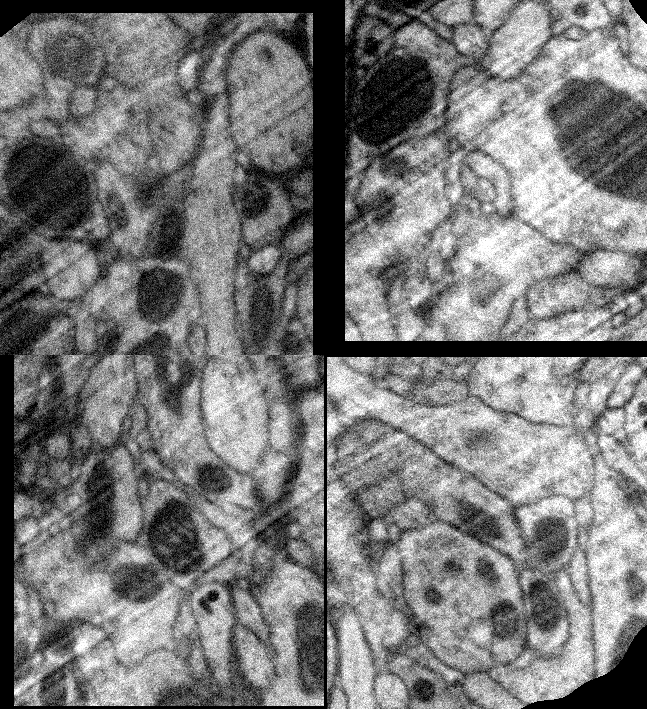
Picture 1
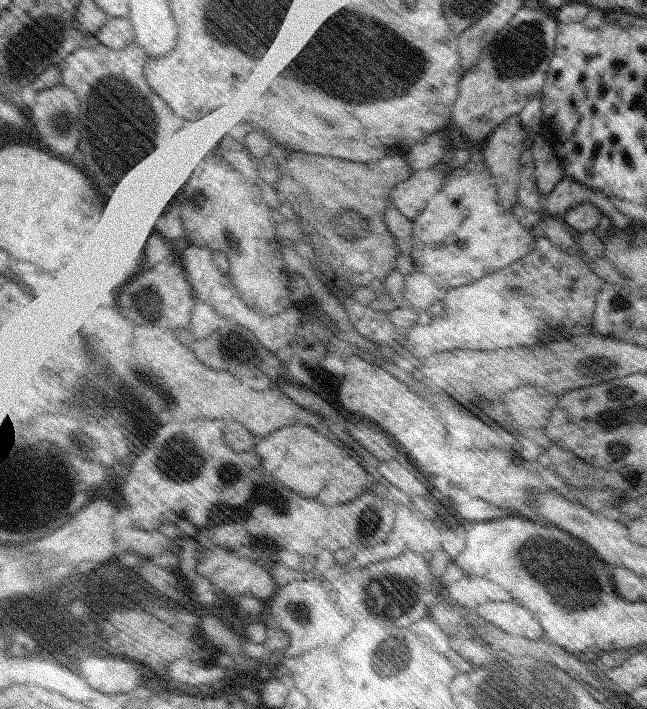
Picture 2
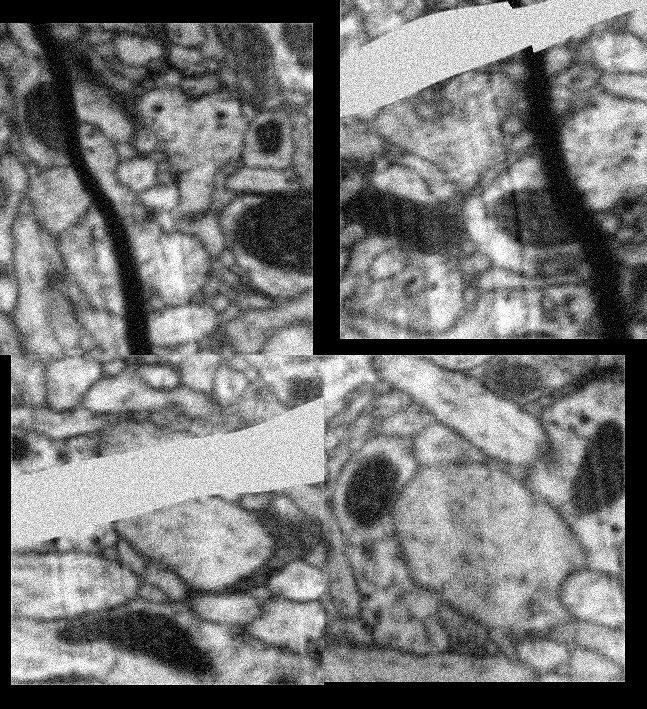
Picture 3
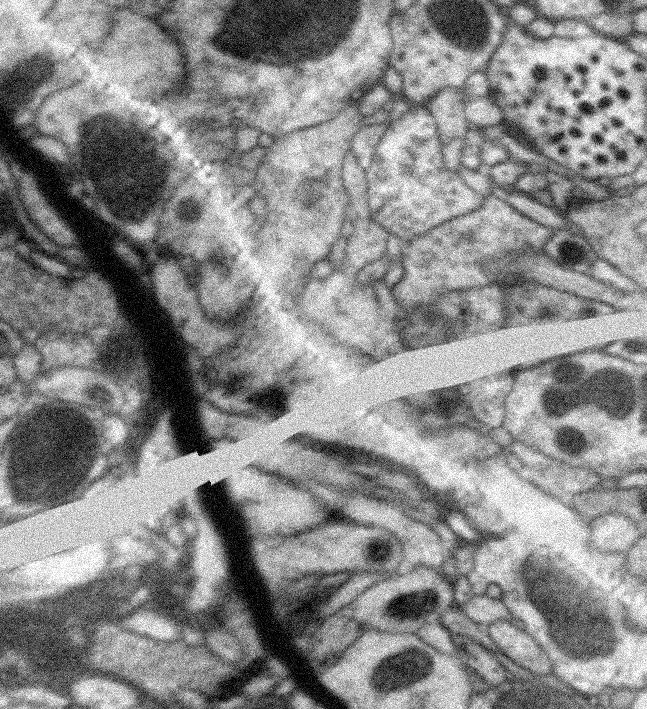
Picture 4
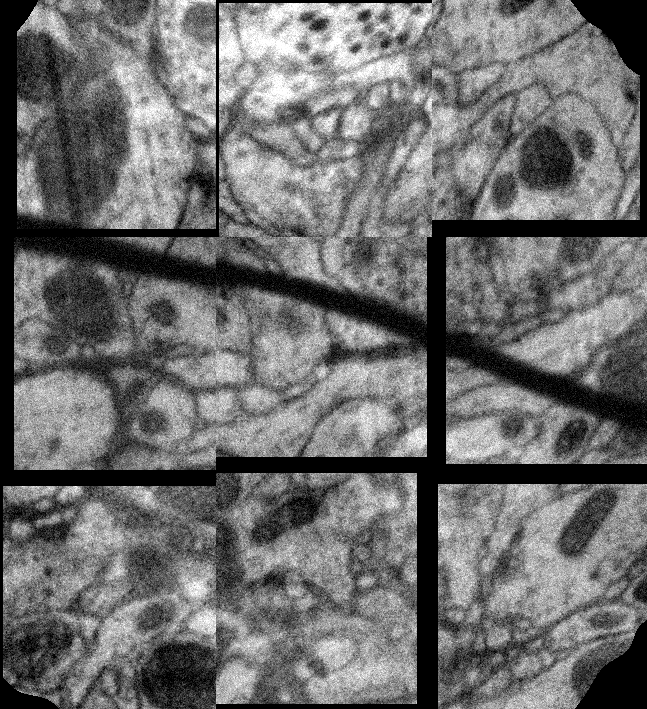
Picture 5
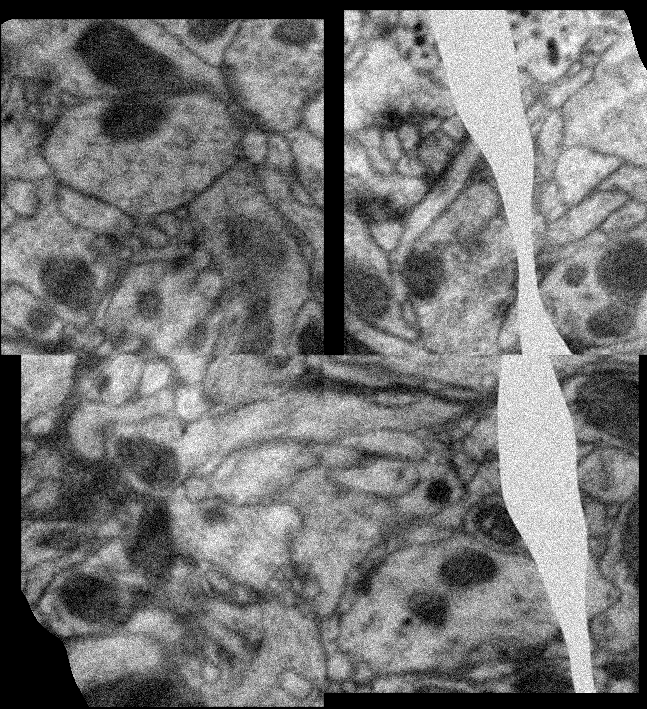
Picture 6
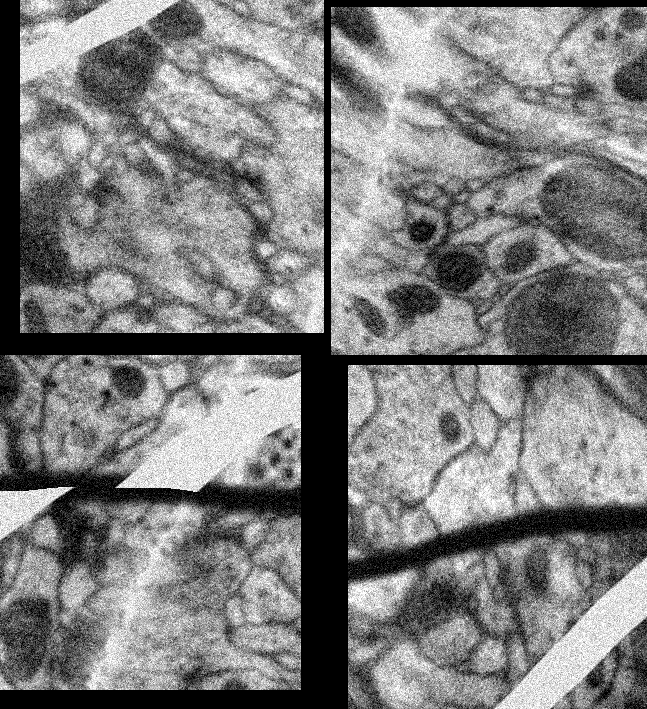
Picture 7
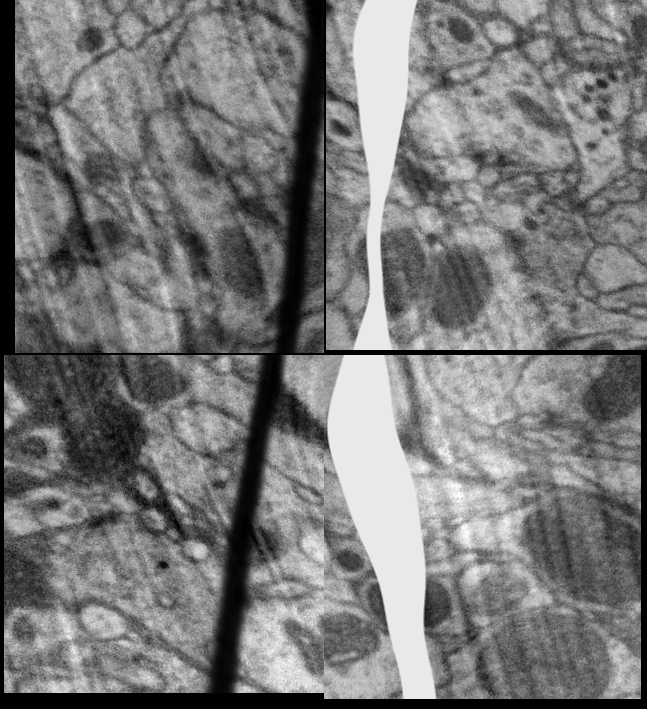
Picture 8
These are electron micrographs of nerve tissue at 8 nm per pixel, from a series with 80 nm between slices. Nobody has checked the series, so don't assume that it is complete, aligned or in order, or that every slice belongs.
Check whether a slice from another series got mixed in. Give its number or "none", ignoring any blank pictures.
3

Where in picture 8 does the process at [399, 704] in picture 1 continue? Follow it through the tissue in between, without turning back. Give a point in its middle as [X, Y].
[624, 477]

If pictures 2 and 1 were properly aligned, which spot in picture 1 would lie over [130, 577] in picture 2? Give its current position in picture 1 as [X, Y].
[48, 327]

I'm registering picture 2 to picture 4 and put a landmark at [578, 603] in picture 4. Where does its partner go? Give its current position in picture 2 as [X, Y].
[579, 575]

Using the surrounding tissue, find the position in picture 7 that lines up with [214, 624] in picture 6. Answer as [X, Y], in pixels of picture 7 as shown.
[131, 174]

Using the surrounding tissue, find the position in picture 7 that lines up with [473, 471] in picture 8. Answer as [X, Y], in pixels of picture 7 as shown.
[497, 133]

